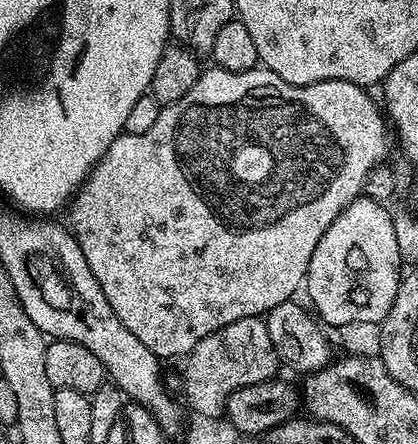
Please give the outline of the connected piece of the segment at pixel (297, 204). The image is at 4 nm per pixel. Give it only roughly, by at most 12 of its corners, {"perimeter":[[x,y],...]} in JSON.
{"perimeter":[[208,67],[67,213],[156,357],[293,300],[365,86]]}

